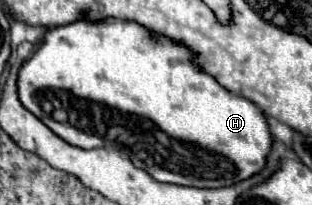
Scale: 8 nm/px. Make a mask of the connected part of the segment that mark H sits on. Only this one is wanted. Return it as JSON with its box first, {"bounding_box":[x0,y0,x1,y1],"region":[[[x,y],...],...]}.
{"bounding_box":[18,17,272,189],"region":[[[86,17],[68,23],[68,25],[60,25],[60,27],[52,27],[44,33],[42,41],[38,43],[38,47],[34,49],[32,57],[28,61],[22,63],[20,71],[18,71],[18,97],[20,103],[34,113],[48,129],[52,129],[60,139],[64,139],[66,143],[80,147],[80,149],[94,149],[94,147],[110,147],[116,145],[120,149],[120,153],[128,155],[130,161],[138,167],[144,169],[146,173],[150,173],[156,181],[162,183],[174,183],[174,185],[188,185],[188,187],[200,187],[200,189],[214,189],[214,187],[230,187],[242,179],[252,177],[254,173],[264,169],[266,163],[266,155],[270,151],[272,145],[272,135],[268,129],[268,123],[262,115],[262,111],[248,99],[238,97],[230,91],[226,91],[222,85],[216,83],[214,77],[210,77],[208,73],[202,73],[194,61],[192,61],[192,53],[180,45],[174,43],[172,39],[166,37],[158,37],[152,35],[148,29],[140,27],[134,21],[120,21],[120,19],[102,19],[102,21],[90,21]]]}

